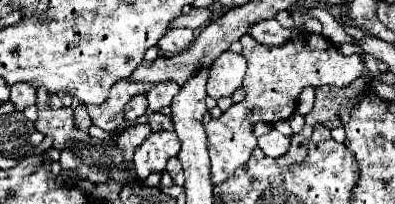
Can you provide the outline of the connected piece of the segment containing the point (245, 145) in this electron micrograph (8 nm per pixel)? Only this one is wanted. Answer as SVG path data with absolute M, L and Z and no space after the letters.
M300 33L294 37L294 41L288 41L278 47L260 45L250 35L244 35L240 43L244 45L242 55L248 61L248 69L246 69L246 77L242 85L246 91L246 97L244 101L234 103L224 111L220 119L204 125L208 135L208 153L212 161L214 185L226 181L240 165L244 165L250 159L250 153L256 147L256 141L252 141L252 125L256 125L258 121L264 121L264 123L286 121L294 115L296 101L302 89L322 87L322 85L346 87L356 77L360 77L366 69L358 53L342 55L340 49L322 35Z

